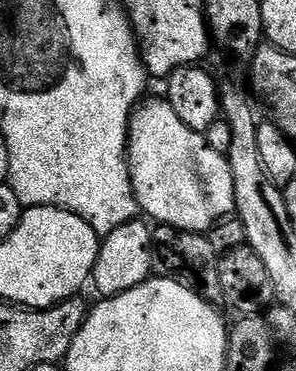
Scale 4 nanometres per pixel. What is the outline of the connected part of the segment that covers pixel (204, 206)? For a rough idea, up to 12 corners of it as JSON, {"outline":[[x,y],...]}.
{"outline":[[149,98],[130,115],[138,209],[208,232],[235,213],[230,159]]}

